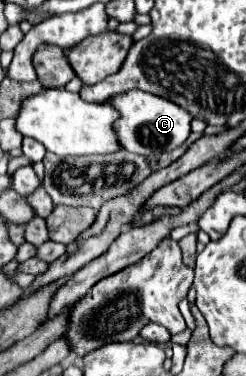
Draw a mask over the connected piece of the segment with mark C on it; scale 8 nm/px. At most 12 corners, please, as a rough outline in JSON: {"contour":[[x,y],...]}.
{"contour":[[134,89],[108,103],[122,149],[138,155],[180,147],[192,115]]}

